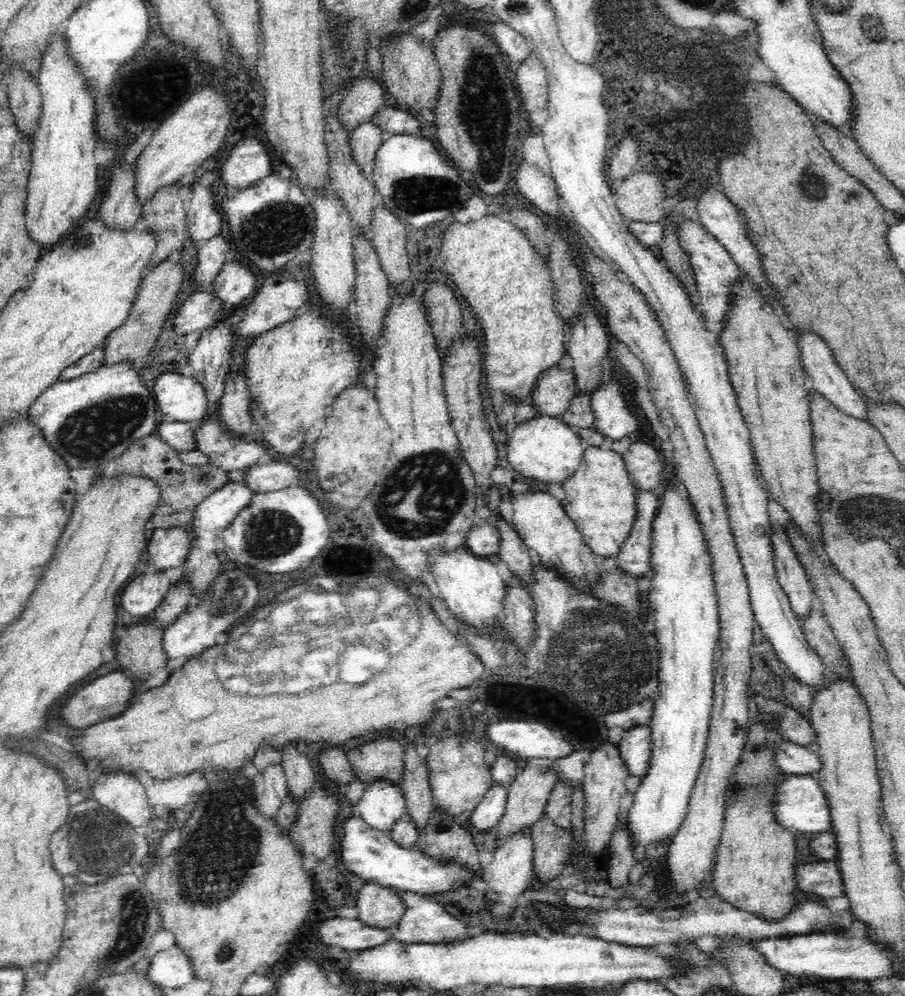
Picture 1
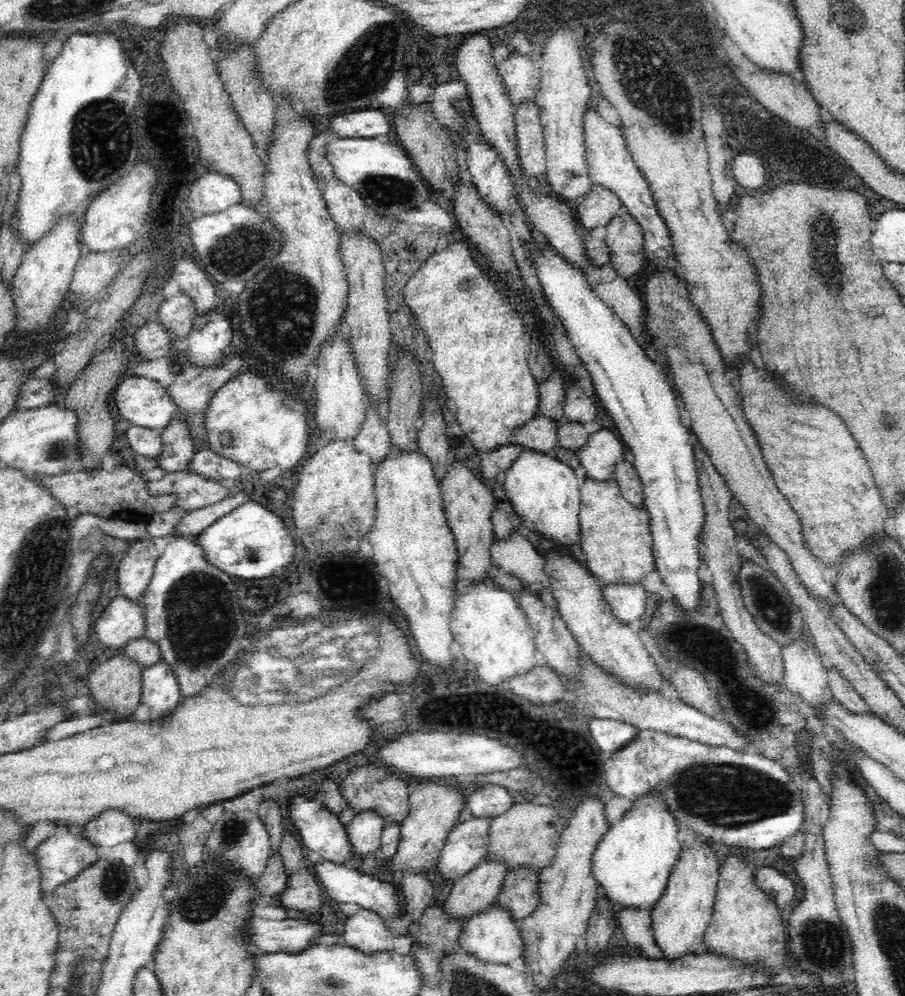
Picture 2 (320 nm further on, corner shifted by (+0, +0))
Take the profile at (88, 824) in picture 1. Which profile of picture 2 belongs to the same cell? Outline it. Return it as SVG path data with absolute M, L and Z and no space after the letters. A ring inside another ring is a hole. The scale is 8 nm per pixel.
M58 824L54 834L38 846L38 866L40 866L41 886L44 896L53 892L54 888L59 885L76 878L86 867L97 863L101 859L100 852L102 850L100 850L100 847L94 847L88 840L84 840L82 832L84 832L84 826L82 825Z

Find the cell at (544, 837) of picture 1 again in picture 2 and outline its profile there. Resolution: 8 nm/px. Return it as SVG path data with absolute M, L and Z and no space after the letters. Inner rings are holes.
M520 866L510 871L504 879L497 904L505 905L511 916L520 923L523 918L530 916L538 906L540 899L540 870Z

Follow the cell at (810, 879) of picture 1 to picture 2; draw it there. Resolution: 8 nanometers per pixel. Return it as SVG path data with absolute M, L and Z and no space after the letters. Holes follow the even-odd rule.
M764 866L764 868L754 870L754 873L757 876L758 889L766 890L766 893L770 894L778 908L785 909L784 906L794 900L798 888L782 872Z

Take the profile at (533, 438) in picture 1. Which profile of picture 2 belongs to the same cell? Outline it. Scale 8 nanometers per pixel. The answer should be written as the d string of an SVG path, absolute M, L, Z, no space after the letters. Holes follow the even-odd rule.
M523 450L506 470L503 485L507 492L512 510L520 520L532 522L532 530L539 532L542 538L557 544L558 548L569 548L580 543L579 512L581 509L580 486L576 472L568 464L558 460L551 452L534 452Z

